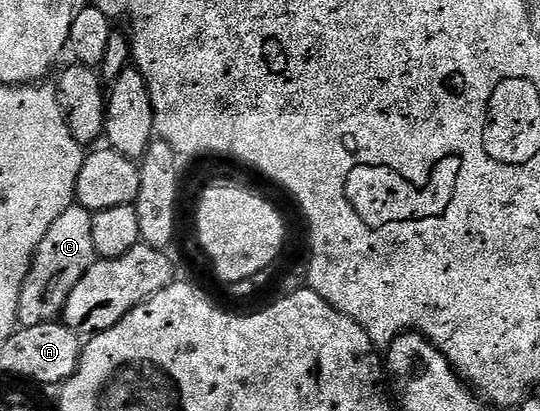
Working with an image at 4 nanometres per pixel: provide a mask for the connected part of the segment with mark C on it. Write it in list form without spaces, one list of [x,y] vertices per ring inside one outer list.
[[[75,203],[68,207],[68,211],[64,211],[64,215],[60,215],[60,219],[56,219],[56,223],[52,223],[48,235],[44,235],[34,256],[34,262],[30,264],[30,273],[26,276],[22,298],[18,304],[18,320],[23,326],[36,327],[45,321],[55,320],[65,309],[68,295],[72,295],[72,287],[76,287],[76,283],[80,283],[80,279],[84,279],[84,275],[93,267],[96,260],[92,237],[93,219],[94,214],[89,209]]]

